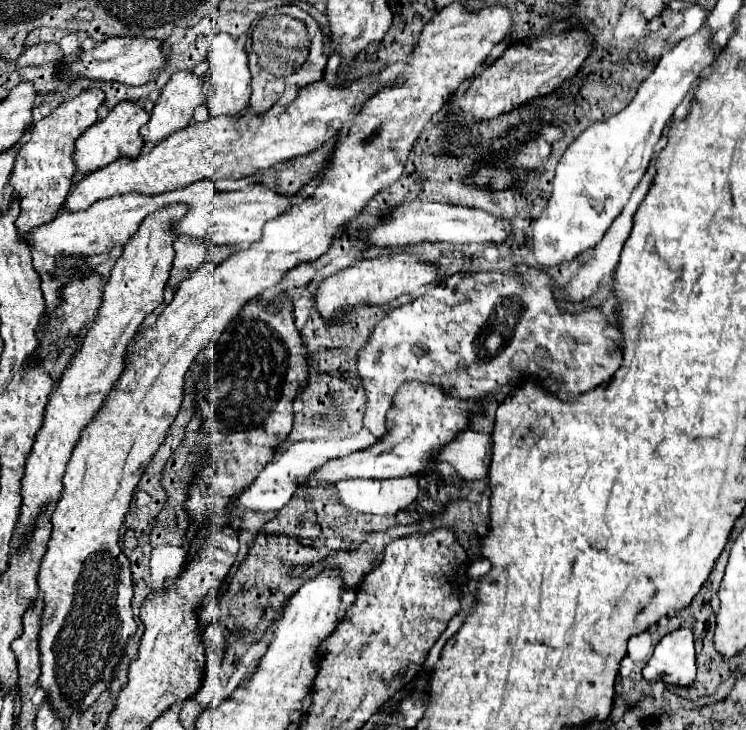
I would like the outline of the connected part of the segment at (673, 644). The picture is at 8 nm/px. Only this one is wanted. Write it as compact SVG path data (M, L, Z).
M689 629L673 631L663 637L653 657L643 669L647 681L663 681L667 685L689 687L695 681L695 647Z

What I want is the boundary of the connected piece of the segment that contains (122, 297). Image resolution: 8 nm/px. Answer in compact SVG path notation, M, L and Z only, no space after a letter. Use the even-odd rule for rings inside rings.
M167 205L157 209L141 223L139 231L123 247L123 253L111 271L111 279L105 285L103 303L97 311L97 319L87 331L79 355L69 365L69 369L65 369L55 393L49 397L43 427L37 431L35 445L27 457L21 489L23 507L17 523L21 541L27 539L37 515L45 509L45 505L55 503L59 499L65 465L73 453L75 443L79 441L83 427L93 419L95 409L101 407L105 395L115 383L115 377L121 375L125 351L133 341L139 325L163 303L163 289L167 285L175 255L173 241L177 239L177 235L171 231L171 223L185 213L187 207L183 205Z

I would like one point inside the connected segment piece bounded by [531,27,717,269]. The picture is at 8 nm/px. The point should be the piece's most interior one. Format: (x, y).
(594, 179)

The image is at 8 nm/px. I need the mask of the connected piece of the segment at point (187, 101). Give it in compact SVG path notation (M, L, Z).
M175 73L167 87L163 87L155 107L153 107L153 113L151 113L151 119L147 125L141 127L141 137L145 143L159 143L163 141L165 137L169 137L171 133L179 131L179 129L185 129L191 125L191 119L193 119L193 113L195 109L203 103L203 77L197 77L193 73Z

